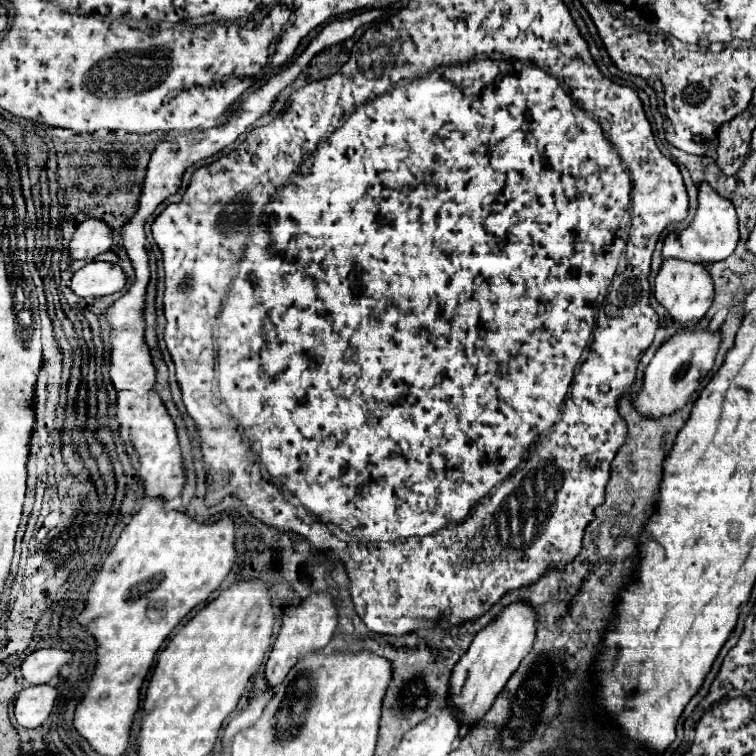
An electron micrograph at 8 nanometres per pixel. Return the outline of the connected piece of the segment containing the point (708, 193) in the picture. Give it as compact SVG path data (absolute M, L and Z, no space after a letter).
M702 182L698 188L698 208L688 228L680 232L672 232L664 240L664 258L680 258L688 262L700 262L700 264L712 264L718 260L728 258L738 244L738 216L732 208L732 202L724 200L718 192L712 192L712 186Z

